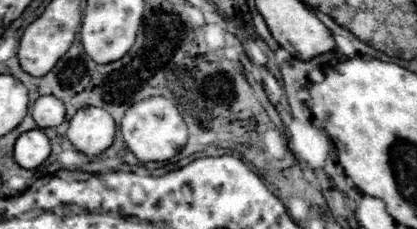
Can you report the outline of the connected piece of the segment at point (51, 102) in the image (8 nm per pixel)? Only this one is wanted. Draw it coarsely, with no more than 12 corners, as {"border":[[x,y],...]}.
{"border":[[52,96],[34,102],[32,116],[40,128],[62,124],[64,104]]}

